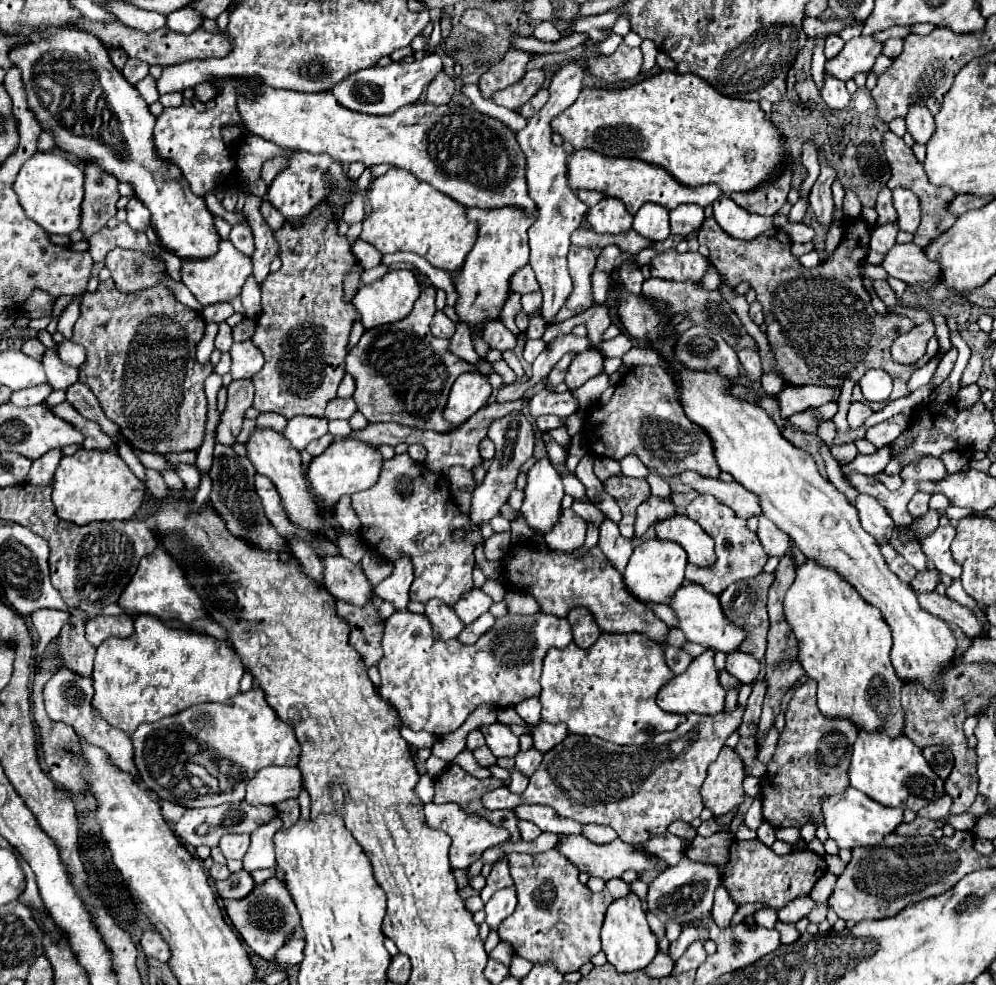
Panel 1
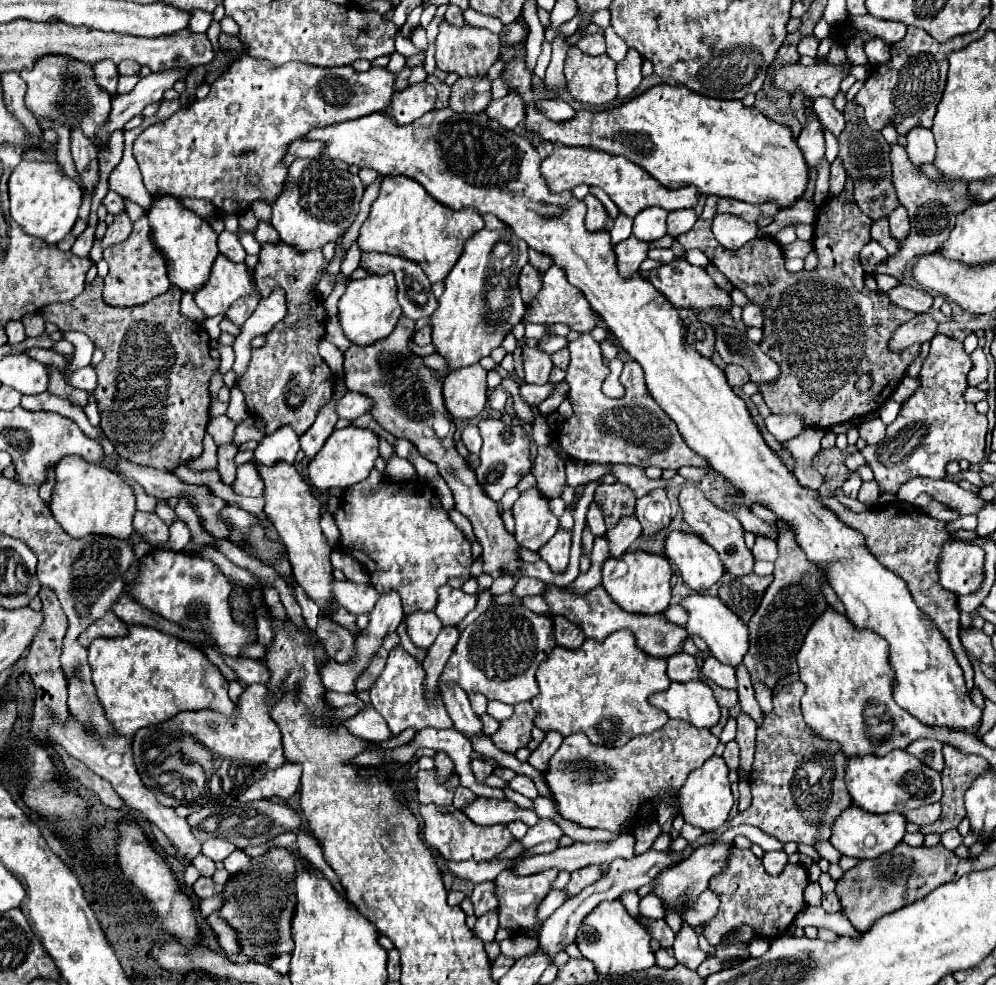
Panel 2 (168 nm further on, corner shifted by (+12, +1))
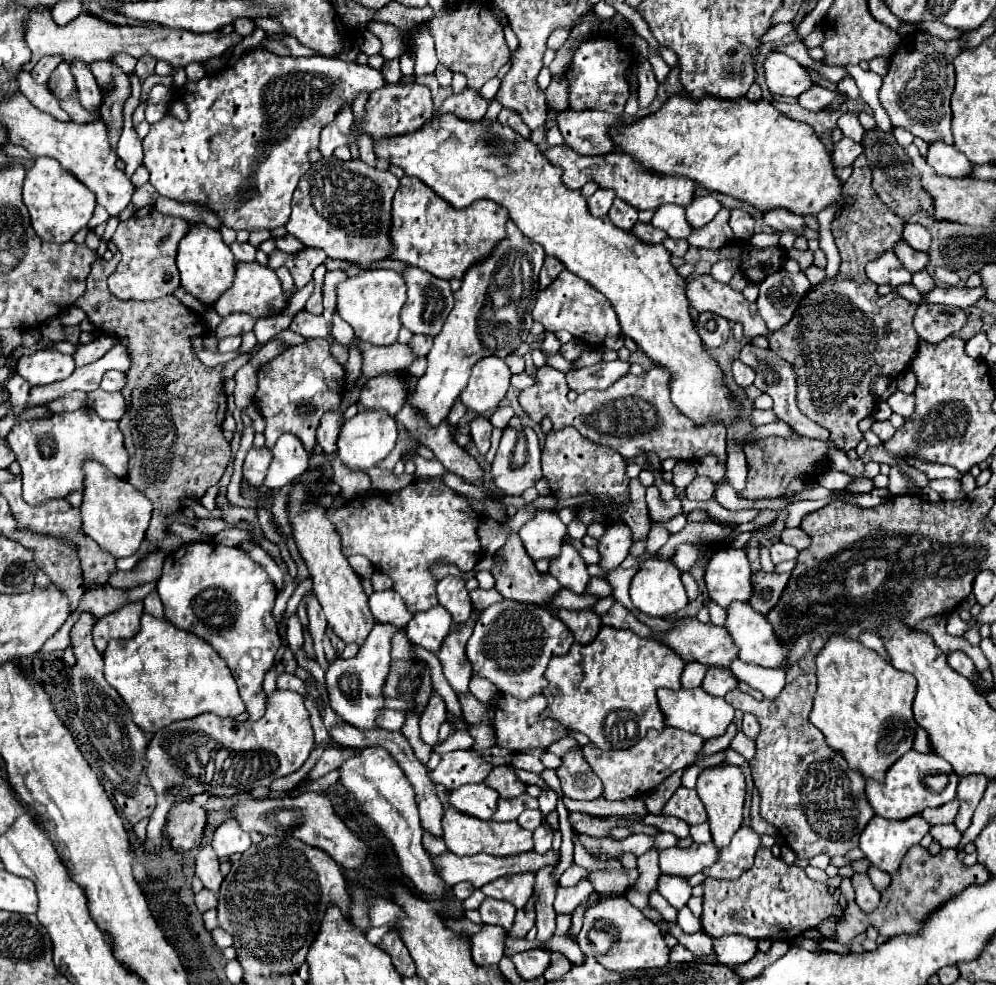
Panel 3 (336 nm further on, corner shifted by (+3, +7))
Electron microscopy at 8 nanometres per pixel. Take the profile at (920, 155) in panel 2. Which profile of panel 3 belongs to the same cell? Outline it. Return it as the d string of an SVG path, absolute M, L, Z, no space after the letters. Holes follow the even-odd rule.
M935 142L935 146L929 146L927 162L935 168L939 176L971 178L973 174L973 164L959 150L943 142Z

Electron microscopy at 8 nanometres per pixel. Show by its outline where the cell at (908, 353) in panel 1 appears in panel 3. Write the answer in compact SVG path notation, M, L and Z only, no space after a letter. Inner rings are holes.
M919 304L913 326L921 340L941 342L947 336L959 332L967 324L967 314L953 306L943 304Z

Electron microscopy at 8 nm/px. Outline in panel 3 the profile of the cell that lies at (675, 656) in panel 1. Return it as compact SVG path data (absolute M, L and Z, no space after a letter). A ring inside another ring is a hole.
M687 664L687 666L685 666L685 672L683 672L683 678L681 678L683 688L697 688L697 686L701 686L705 672L707 672L705 666Z

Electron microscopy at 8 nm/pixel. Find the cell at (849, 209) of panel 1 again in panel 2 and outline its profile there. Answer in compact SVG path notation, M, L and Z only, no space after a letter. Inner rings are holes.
M836 158L834 164L830 166L830 196L840 196L844 182L846 182L846 172L842 162Z

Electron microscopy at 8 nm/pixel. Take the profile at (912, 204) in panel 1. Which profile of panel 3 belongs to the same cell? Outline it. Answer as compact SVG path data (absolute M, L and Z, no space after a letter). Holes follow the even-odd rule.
M907 224L905 230L903 230L903 240L905 240L913 250L929 252L929 246L931 246L931 232L929 232L925 226Z

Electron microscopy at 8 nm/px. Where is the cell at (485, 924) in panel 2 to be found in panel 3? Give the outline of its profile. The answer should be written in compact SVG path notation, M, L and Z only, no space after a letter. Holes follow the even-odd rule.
M483 926L479 934L471 938L471 954L477 966L497 966L503 958L503 944L505 944L505 930L499 926Z

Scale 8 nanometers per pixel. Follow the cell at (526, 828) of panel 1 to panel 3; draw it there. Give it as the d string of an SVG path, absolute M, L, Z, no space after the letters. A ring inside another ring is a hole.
M525 810L519 820L517 820L525 830L535 830L541 822L543 822L543 814L539 814L539 810Z

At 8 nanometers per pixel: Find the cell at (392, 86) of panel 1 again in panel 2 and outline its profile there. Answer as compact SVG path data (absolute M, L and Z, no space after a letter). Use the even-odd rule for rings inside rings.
M244 56L242 60L238 60L238 64L234 64L234 68L228 68L224 74L220 74L214 84L210 86L210 94L204 100L194 102L190 108L182 108L176 114L172 114L170 118L156 122L152 126L148 126L134 142L134 158L140 166L140 172L144 176L144 186L150 194L170 194L170 196L182 196L182 198L204 198L214 202L214 206L218 208L220 214L226 212L244 212L250 208L250 204L254 200L266 200L268 204L274 202L274 196L278 196L278 192L282 190L284 178L288 168L282 164L282 158L286 154L286 146L292 140L298 140L302 136L306 136L306 132L314 126L322 126L322 124L336 124L336 122L346 122L346 120L356 120L362 116L368 116L372 112L380 112L386 110L390 106L390 100L394 96L394 82L396 82L396 72L390 72L388 68L376 68L372 66L366 72L356 72L352 66L340 66L340 68L310 68L308 64L284 64L284 66L274 66L274 64L266 64L264 60L250 60L250 56Z

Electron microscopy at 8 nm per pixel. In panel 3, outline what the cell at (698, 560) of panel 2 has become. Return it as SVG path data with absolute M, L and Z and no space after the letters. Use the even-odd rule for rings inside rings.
M733 548L717 550L707 562L705 584L709 598L725 610L733 602L749 602L753 582L745 552Z

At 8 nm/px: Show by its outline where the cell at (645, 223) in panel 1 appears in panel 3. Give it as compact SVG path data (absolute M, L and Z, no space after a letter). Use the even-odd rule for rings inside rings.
M671 204L657 208L651 224L665 230L667 236L671 238L687 238L693 230L685 220L685 208L671 206Z

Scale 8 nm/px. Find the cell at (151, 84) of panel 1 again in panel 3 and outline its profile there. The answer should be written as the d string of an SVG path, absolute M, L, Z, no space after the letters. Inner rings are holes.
M115 54L115 56L111 58L111 62L113 62L115 66L119 66L125 74L131 74L131 72L135 70L135 64L137 64L137 60L131 58L129 54Z

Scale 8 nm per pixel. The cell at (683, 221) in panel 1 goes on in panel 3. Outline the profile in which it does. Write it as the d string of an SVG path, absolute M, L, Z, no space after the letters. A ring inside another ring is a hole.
M711 194L701 196L701 198L693 198L693 202L687 206L687 222L693 228L701 228L709 220L713 220L721 208L723 208L723 204L719 200L715 200Z

